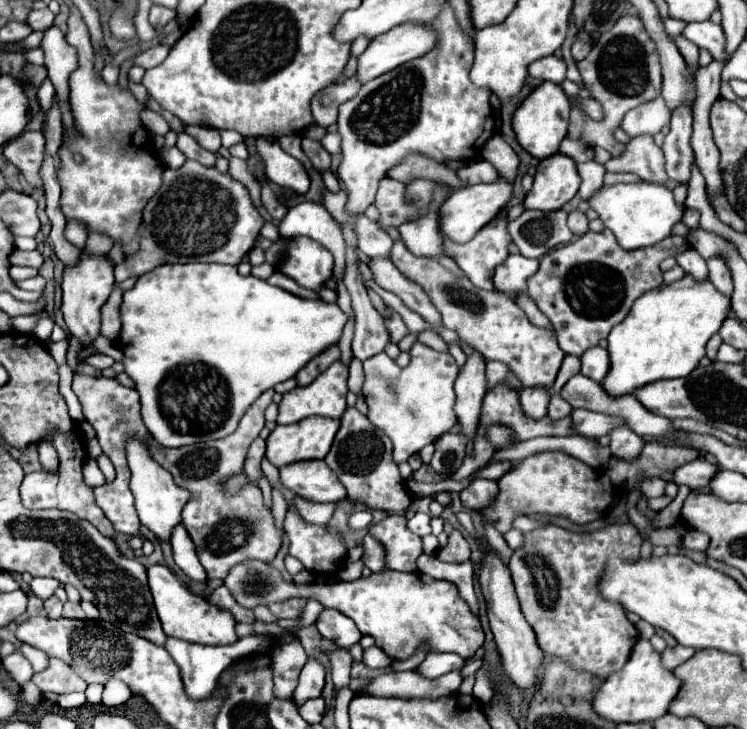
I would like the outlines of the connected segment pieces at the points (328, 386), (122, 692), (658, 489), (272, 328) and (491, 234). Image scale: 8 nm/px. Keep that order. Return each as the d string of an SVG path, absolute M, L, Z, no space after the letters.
M341 360L333 362L325 372L321 372L309 386L297 386L291 392L283 394L283 400L279 402L279 416L277 424L293 424L309 416L327 416L327 418L341 418L345 412L345 396L347 396L347 374L349 366Z
M113 678L105 684L105 690L103 690L103 704L105 706L121 706L129 698L131 698L131 690L127 688L125 682Z
M660 478L645 481L641 484L643 495L648 498L661 497L665 493L666 482Z
M163 264L157 266L153 272L143 274L137 284L123 294L123 302L119 306L121 312L121 334L117 338L117 346L123 352L123 368L129 374L129 378L135 382L137 392L141 394L141 418L151 432L151 436L167 448L179 448L187 444L197 444L197 442L209 442L209 440L219 440L235 432L241 416L247 412L247 408L267 390L273 388L275 384L293 378L313 356L323 352L327 346L335 344L341 338L343 326L347 322L347 316L341 312L337 304L327 304L321 300L303 300L297 298L277 286L267 284L261 278L255 276L241 276L237 272L237 266L225 266L225 264Z
M507 218L485 226L467 244L451 244L451 240L447 240L445 236L443 242L447 256L451 256L459 264L459 268L467 274L475 288L489 292L495 290L495 268L509 256L507 246L511 242L511 236L507 232Z

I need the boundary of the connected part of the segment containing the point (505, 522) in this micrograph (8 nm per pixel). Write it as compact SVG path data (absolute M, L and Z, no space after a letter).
M541 452L529 456L507 472L497 484L499 494L495 502L481 512L501 534L511 528L513 518L529 512L563 516L575 524L587 524L605 516L611 500L616 498L613 484L601 470L587 466L565 452Z

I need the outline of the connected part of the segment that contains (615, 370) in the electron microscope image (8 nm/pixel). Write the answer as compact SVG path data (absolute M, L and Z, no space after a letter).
M691 276L673 284L663 284L641 296L641 300L633 304L629 316L609 332L607 352L611 366L601 382L603 390L619 398L657 380L689 376L705 356L707 340L721 328L729 304L731 300L721 296L709 280L697 284Z

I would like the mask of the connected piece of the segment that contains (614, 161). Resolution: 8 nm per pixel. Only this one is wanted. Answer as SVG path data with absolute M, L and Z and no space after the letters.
M651 134L635 136L623 156L611 158L607 164L603 164L607 172L633 172L645 182L657 182L663 184L667 180L665 176L665 162L661 156L661 148L653 142Z

